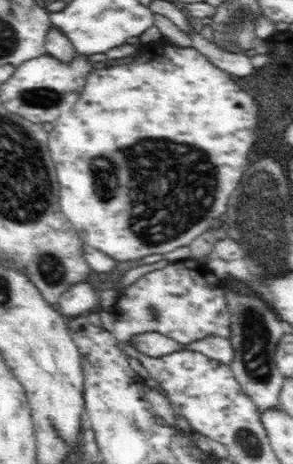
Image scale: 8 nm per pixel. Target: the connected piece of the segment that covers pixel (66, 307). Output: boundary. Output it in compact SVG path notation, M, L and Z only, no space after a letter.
M86 279L67 288L59 300L57 311L67 319L89 314L91 309L99 305L97 291L92 283L93 281Z

